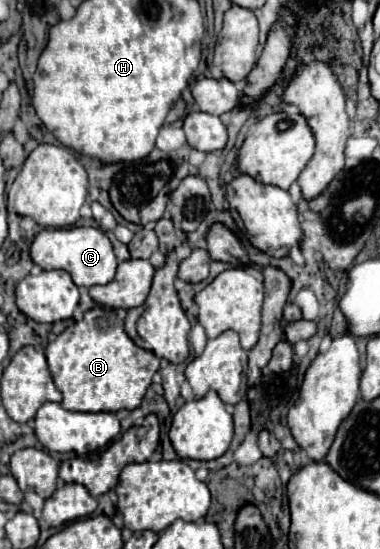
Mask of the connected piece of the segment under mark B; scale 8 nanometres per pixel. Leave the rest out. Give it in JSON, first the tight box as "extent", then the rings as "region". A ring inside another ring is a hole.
{"extent":[45,305,159,413],"region":[[[99,305],[87,311],[81,321],[69,325],[53,343],[49,343],[45,355],[53,381],[63,395],[61,407],[65,407],[67,411],[109,411],[109,413],[117,413],[123,409],[131,411],[141,405],[147,387],[151,387],[151,377],[159,369],[157,355],[137,347],[125,333],[123,321],[117,317],[117,313],[109,307]]]}

